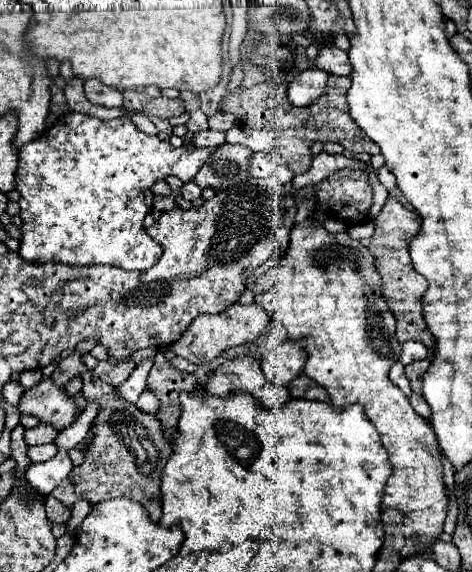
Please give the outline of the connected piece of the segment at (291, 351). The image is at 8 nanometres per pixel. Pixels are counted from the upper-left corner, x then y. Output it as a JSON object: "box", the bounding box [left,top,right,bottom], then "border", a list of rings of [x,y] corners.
{"box":[262,341,306,387],"border":[[[286,341],[272,349],[266,359],[262,359],[262,371],[268,381],[280,387],[288,387],[304,371],[306,355],[302,353],[300,341]]]}

